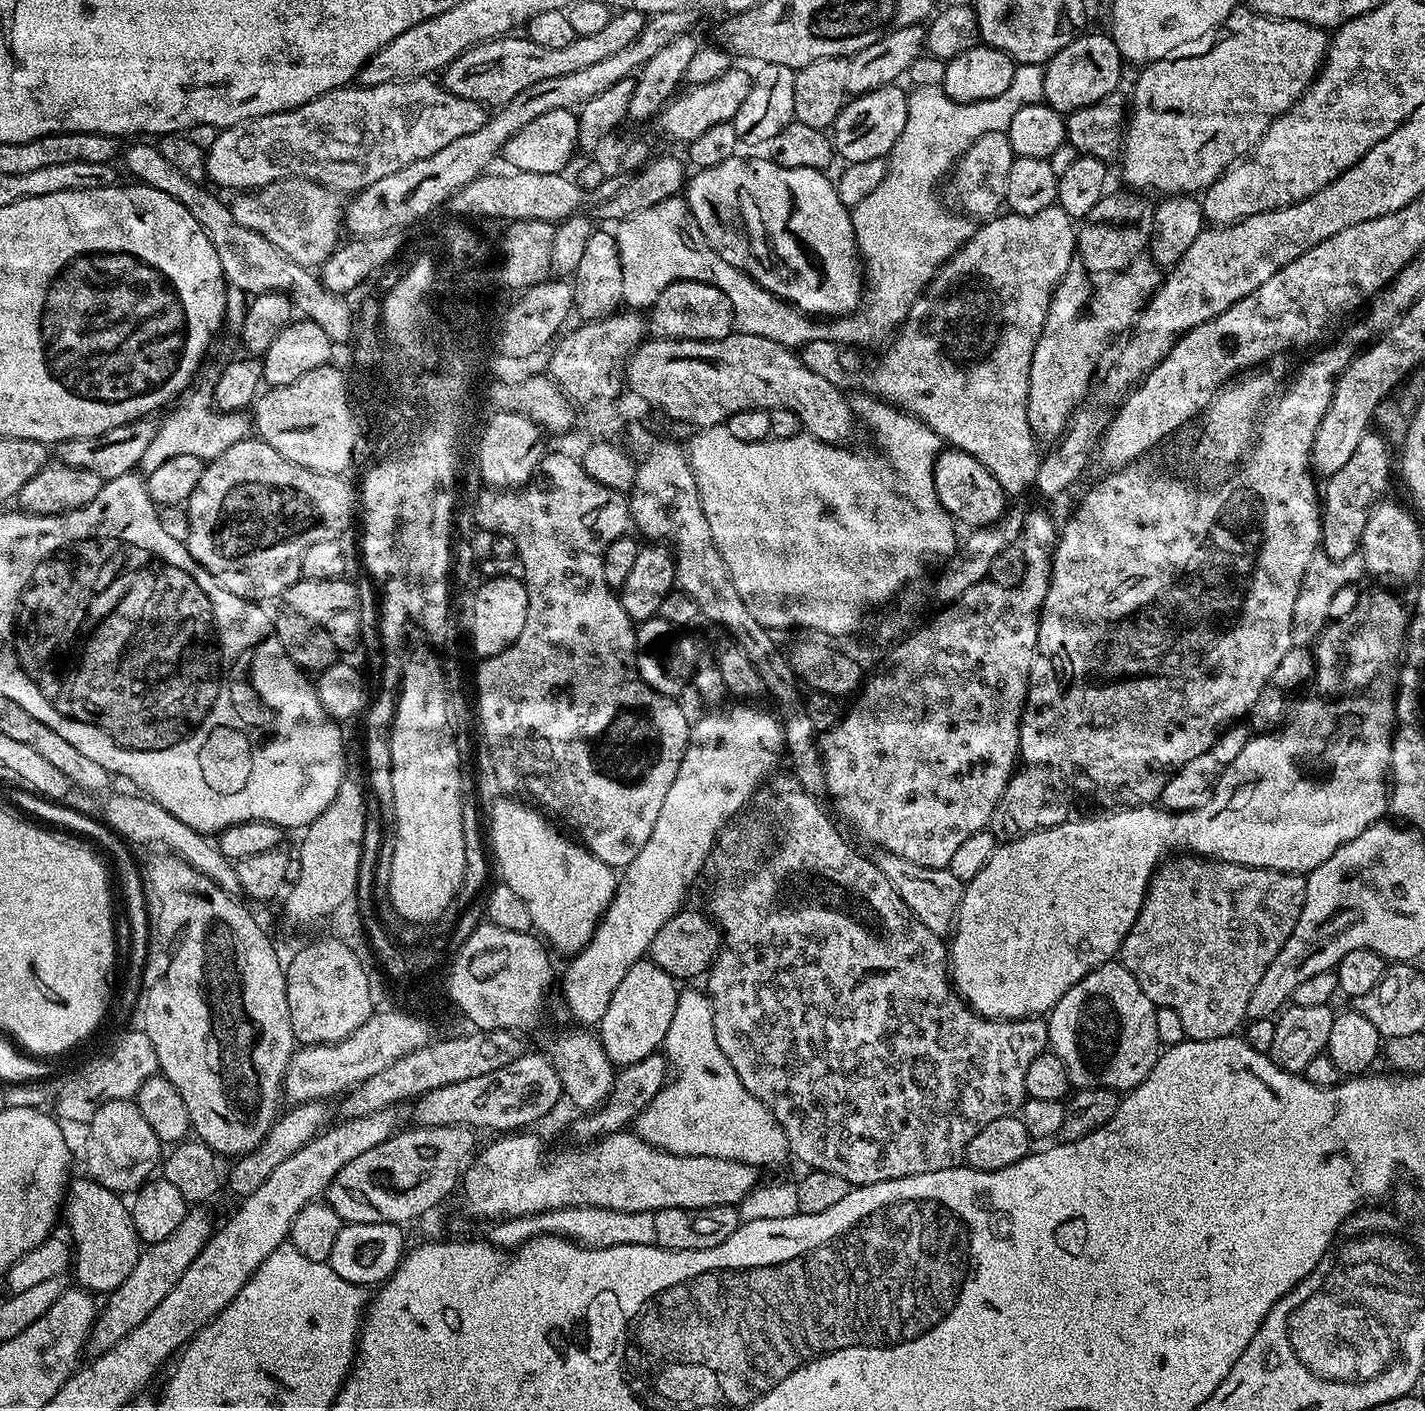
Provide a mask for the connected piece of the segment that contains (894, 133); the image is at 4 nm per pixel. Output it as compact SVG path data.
M899 83L887 84L853 95L845 102L830 129L835 155L839 159L841 156L841 161L849 164L866 162L869 158L887 157L892 151L894 142L898 142L902 134L902 126L906 126L908 92L900 87Z

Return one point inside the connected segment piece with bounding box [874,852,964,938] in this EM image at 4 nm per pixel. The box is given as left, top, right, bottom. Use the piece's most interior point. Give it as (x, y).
(933, 895)

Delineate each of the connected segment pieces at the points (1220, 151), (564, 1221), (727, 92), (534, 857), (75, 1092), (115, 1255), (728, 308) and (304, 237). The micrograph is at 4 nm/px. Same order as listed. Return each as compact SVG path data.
M1238 6L1228 15L1227 28L1229 36L1222 37L1213 48L1206 49L1201 56L1180 54L1175 58L1155 60L1153 64L1143 65L1139 69L1140 77L1137 78L1136 85L1132 88L1130 115L1124 130L1122 155L1118 160L1118 165L1120 164L1121 170L1124 171L1124 180L1130 187L1137 188L1140 192L1160 192L1161 197L1203 193L1204 189L1211 186L1226 169L1231 168L1236 161L1245 159L1256 147L1258 141L1264 137L1264 132L1272 125L1272 121L1279 118L1286 110L1290 110L1290 106L1294 106L1294 102L1300 99L1300 95L1312 86L1316 73L1320 71L1320 66L1324 63L1324 56L1328 53L1330 36L1325 29L1316 28L1301 20L1275 20L1272 16L1259 15L1247 6Z
M560 1208L557 1212L539 1212L537 1216L516 1216L493 1223L487 1239L505 1250L521 1248L534 1236L555 1234L574 1240L585 1248L610 1246L650 1246L654 1238L655 1212L623 1212L609 1208Z
M732 66L727 72L714 78L714 82L685 87L665 104L658 116L658 122L664 127L665 134L673 136L676 140L687 142L698 138L698 134L710 130L710 126L718 126L718 122L732 121L735 118L738 114L738 106L742 106L742 102L746 102L746 94L750 94L752 78L751 71L747 72L744 68Z
M510 798L500 799L504 800L498 801L492 808L492 852L496 855L497 866L500 867L499 879L506 886L510 886L510 890L514 890L514 894L518 894L522 902L526 902L533 929L553 949L556 947L558 951L568 952L567 954L581 952L590 942L609 902L616 896L617 873L610 866L606 866L606 862L594 858L594 854L583 843L575 839L567 840L559 832L561 829L539 807Z
M142 1030L135 1031L126 1033L109 1056L78 1069L73 1076L61 1082L60 1088L58 1084L54 1092L54 1112L61 1121L69 1120L72 1124L87 1126L94 1118L98 1106L111 1100L132 1100L139 1094L142 1084L159 1073L158 1054L154 1054L150 1038L146 1038Z
M73 1179L69 1183L62 1208L62 1220L68 1223L67 1235L74 1245L75 1283L83 1291L107 1294L122 1286L122 1282L130 1278L130 1270L138 1266L142 1241L134 1230L129 1205L125 1201L123 1204L117 1193L111 1192L97 1180L83 1179Z
M689 280L666 286L652 303L650 315L646 320L647 331L662 340L721 340L732 335L736 322L730 298L718 286Z
M292 176L289 180L268 184L251 194L237 196L240 197L230 204L234 218L238 218L242 226L262 234L266 242L274 242L274 246L278 246L282 254L294 258L294 262L298 262L303 268L319 269L341 243L341 197L333 189L325 188L323 184Z

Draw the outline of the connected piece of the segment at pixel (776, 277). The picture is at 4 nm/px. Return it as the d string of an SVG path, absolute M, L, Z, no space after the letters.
M737 154L726 158L726 162L718 162L718 166L693 171L687 177L682 196L688 202L688 209L694 222L698 222L698 230L702 230L702 234L706 234L706 242L710 242L710 246L714 250L718 250L718 254L722 254L722 258L726 258L726 262L730 262L730 266L738 266L738 270L742 270L747 276L754 278L754 282L758 282L758 286L770 290L770 294L774 294L787 304L795 304L799 312L806 312L813 318L852 315L862 303L862 297L866 291L866 281L862 271L860 251L856 245L852 213L842 202L842 198L838 198L835 183L831 179L827 180L824 177L825 173L819 168L787 168L778 166L773 160L767 158L759 159L747 160L743 154Z

